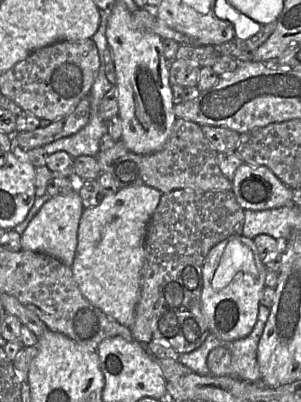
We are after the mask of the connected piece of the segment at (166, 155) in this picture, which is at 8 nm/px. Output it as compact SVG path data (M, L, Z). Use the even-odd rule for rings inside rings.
M177 117L168 140L155 152L137 154L130 151L122 140L118 140L113 147L99 151L95 157L102 172L111 174L119 188L146 185L161 193L177 189L230 191L232 181L220 170L216 161L217 153L210 146L201 126Z

